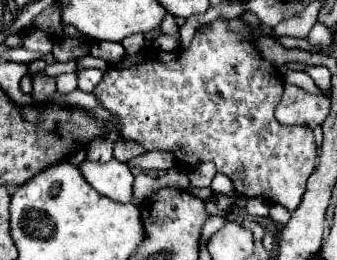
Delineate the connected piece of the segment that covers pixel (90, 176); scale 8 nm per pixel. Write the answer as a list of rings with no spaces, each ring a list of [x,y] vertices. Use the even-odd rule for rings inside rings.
[[[111,160],[107,164],[97,162],[83,162],[81,172],[85,180],[103,196],[115,200],[115,202],[131,202],[131,190],[133,190],[133,172],[125,162]]]

